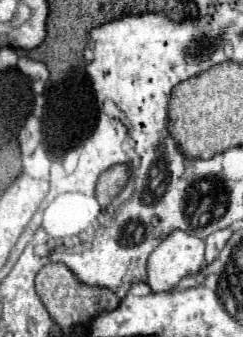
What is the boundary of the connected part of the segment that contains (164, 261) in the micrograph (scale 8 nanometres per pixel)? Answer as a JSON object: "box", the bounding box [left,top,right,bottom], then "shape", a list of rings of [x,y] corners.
{"box":[147,230,203,292],"shape":[[[175,230],[147,260],[147,284],[153,292],[165,292],[179,284],[181,278],[197,274],[203,266],[203,240]]]}

